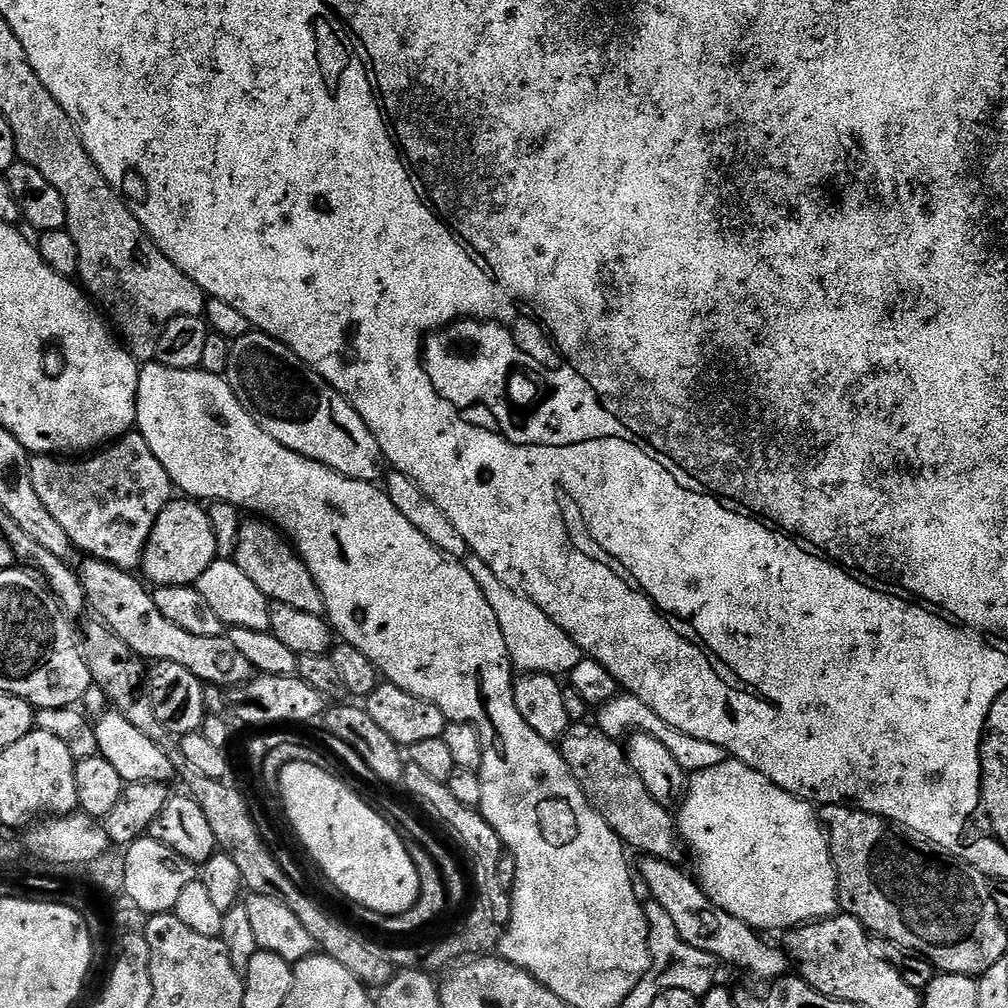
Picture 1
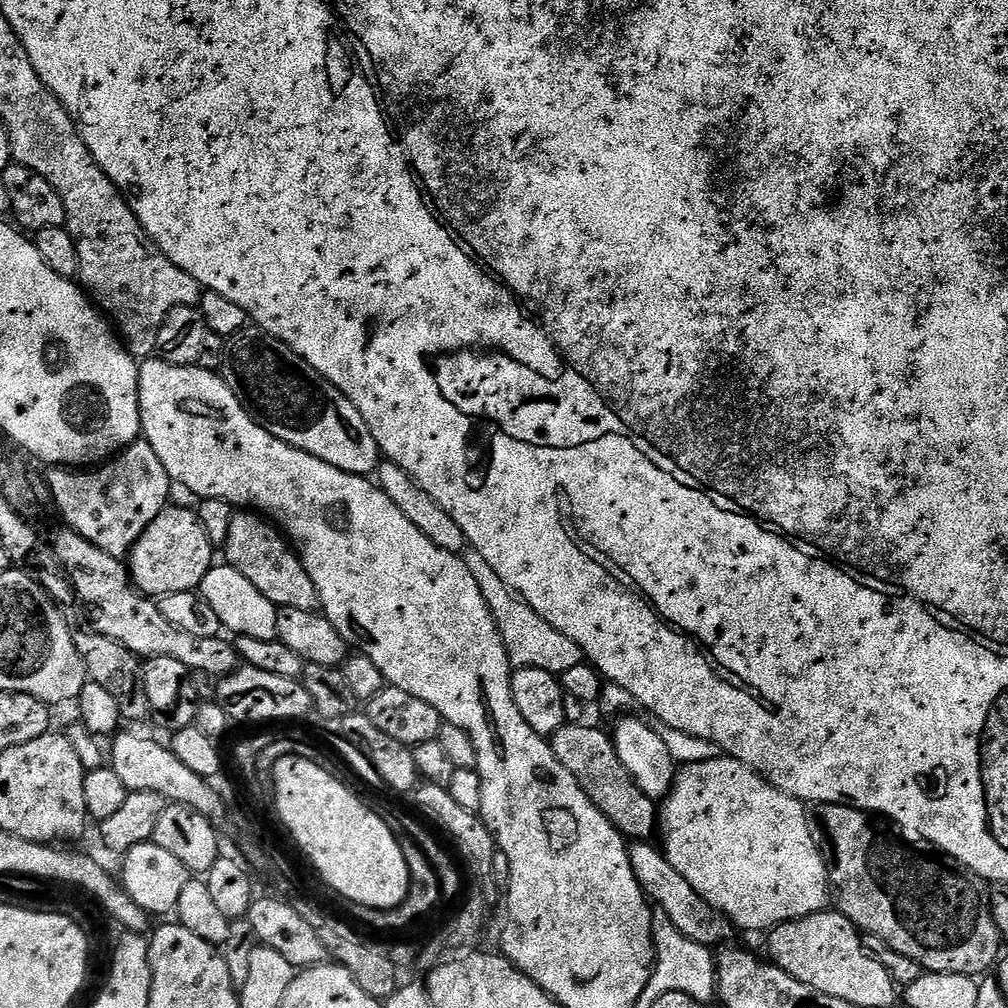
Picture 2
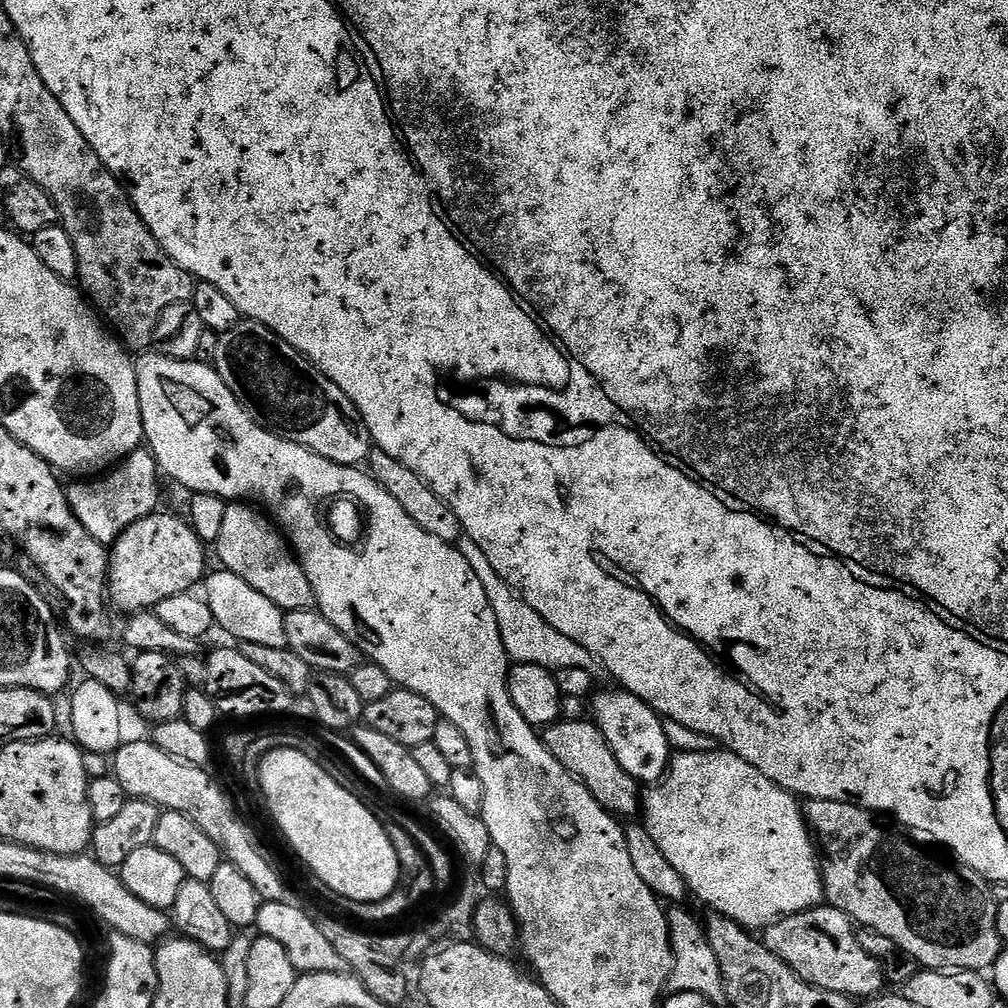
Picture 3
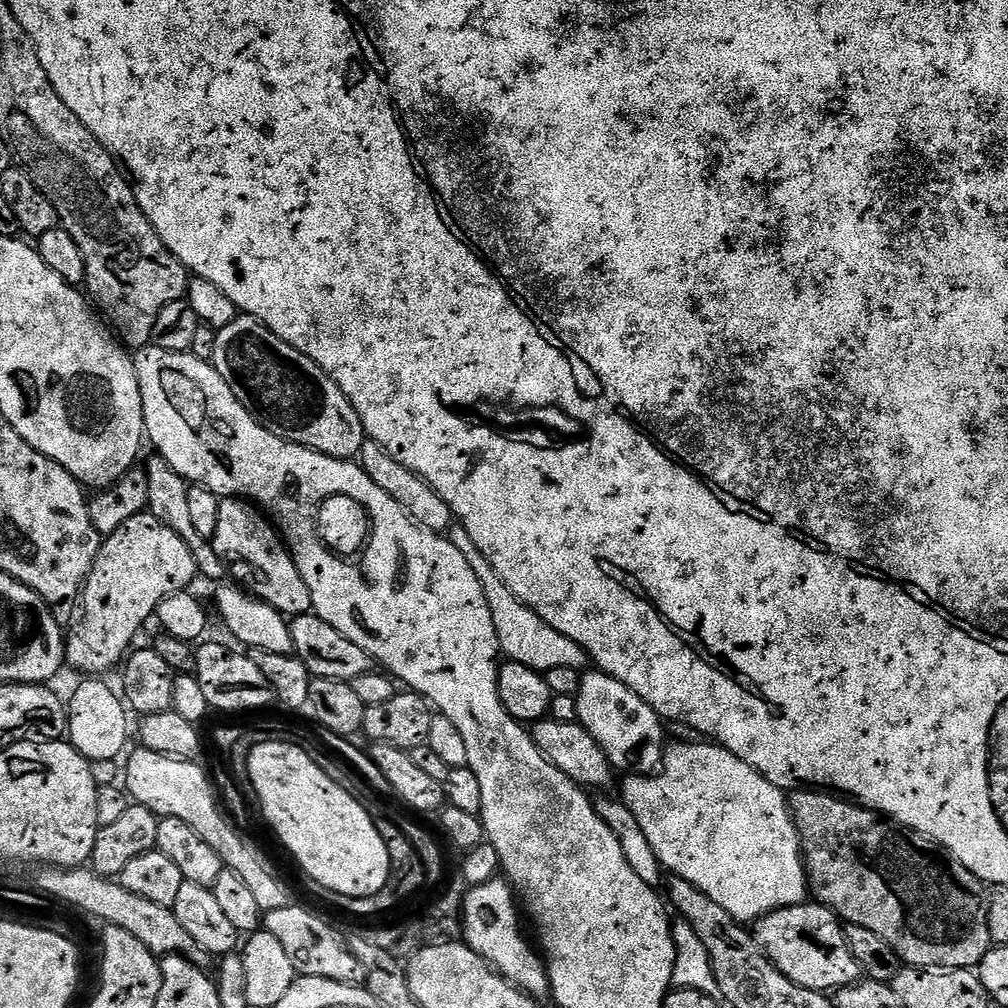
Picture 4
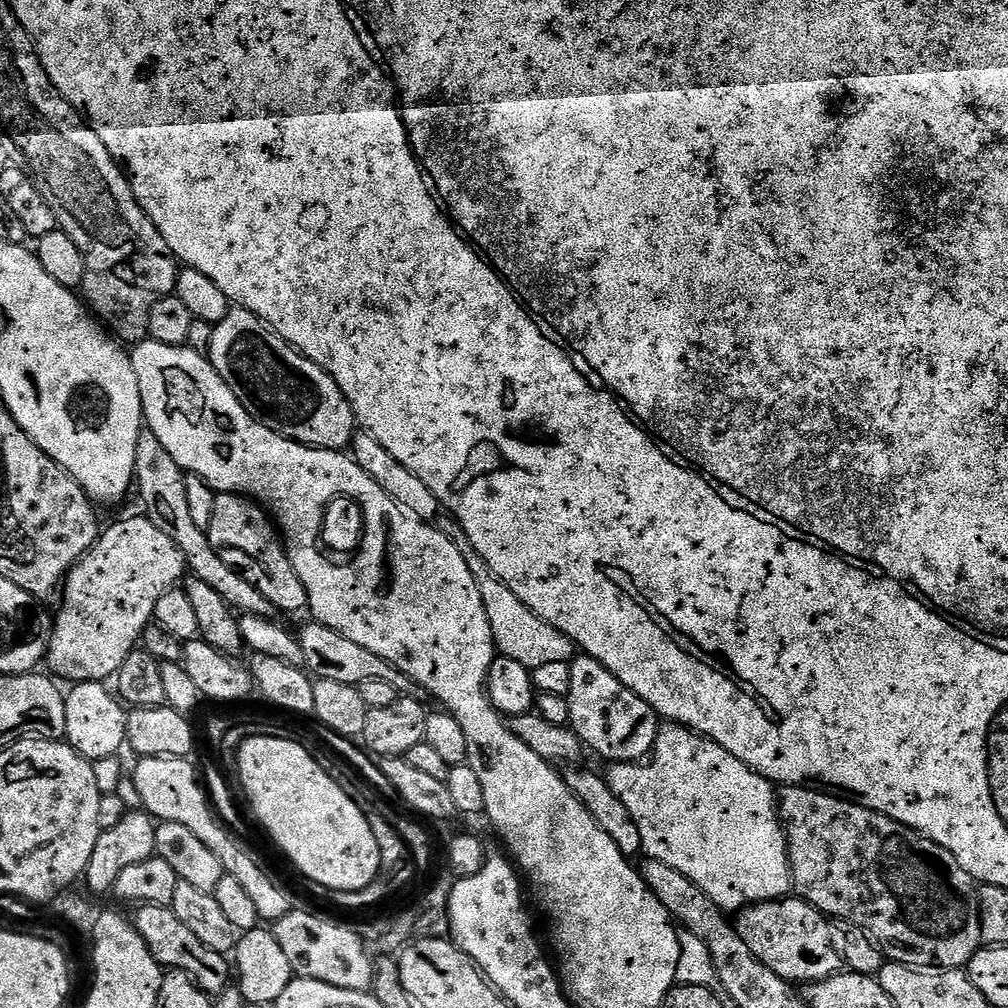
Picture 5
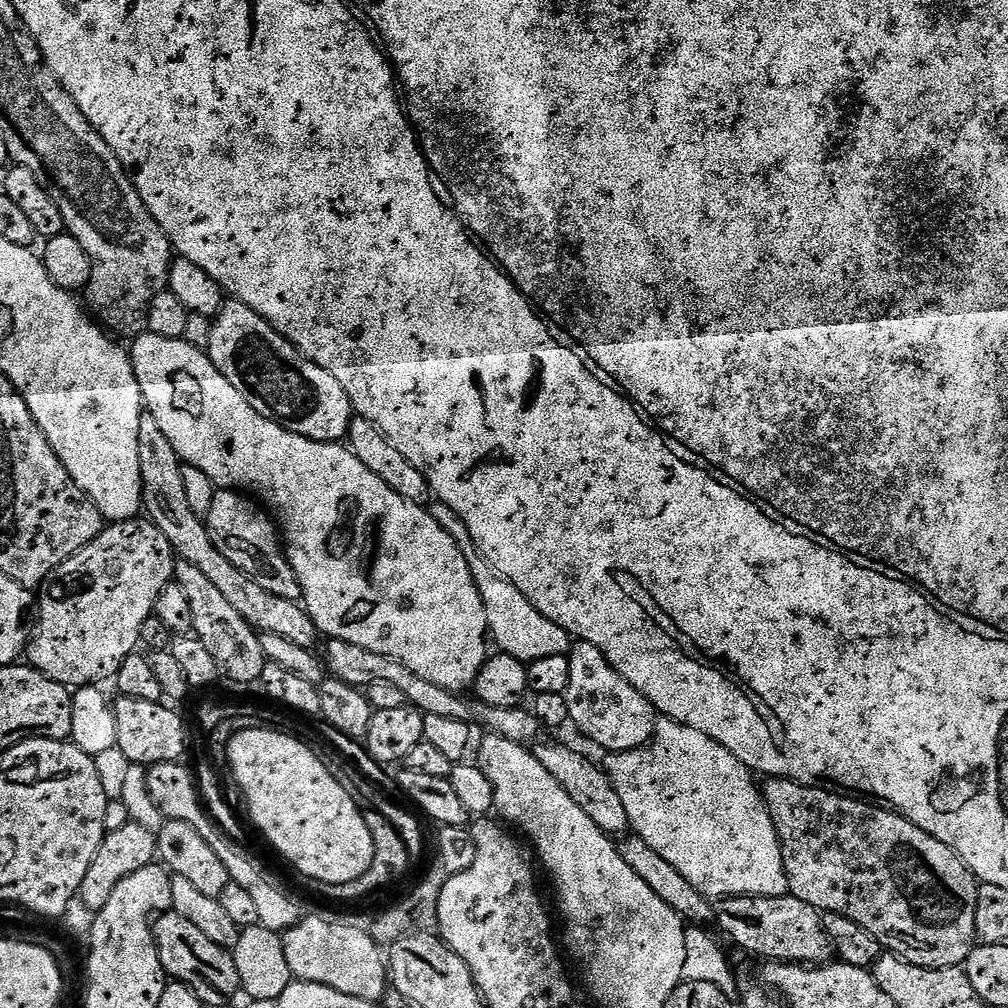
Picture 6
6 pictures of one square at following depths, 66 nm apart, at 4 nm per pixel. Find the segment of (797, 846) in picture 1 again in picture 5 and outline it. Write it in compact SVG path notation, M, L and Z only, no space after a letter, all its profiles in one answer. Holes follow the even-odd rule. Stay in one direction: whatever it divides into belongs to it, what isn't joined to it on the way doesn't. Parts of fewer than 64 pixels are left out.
M664 722L661 723L656 745L652 747L650 759L647 762L631 764L612 762L607 765L607 768L606 779L610 790L614 790L614 794L618 794L620 801L626 805L626 810L630 810L630 818L634 818L634 826L638 826L638 834L642 834L643 851L651 859L666 862L666 866L674 866L674 870L678 870L678 874L686 874L686 878L690 878L690 882L694 882L698 886L698 890L706 890L706 894L710 894L710 898L718 907L724 909L725 913L735 914L741 908L748 907L749 904L761 904L767 900L783 900L793 891L792 867L788 861L788 837L784 834L784 826L778 815L777 789L767 776L760 775L750 766L746 766L746 762L734 758L734 754L730 754L730 750L718 746L718 742L708 740L699 732L694 732L682 724Z

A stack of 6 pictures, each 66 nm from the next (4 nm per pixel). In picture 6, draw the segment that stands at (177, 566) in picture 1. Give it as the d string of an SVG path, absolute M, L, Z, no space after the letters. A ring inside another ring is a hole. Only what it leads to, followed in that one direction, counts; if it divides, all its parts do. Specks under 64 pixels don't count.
M137 518L134 520L122 520L112 522L105 527L104 531L98 534L98 538L94 542L90 542L82 550L78 550L78 554L74 554L70 558L66 558L66 562L62 562L62 566L55 568L49 576L44 579L43 584L38 589L38 616L40 612L40 621L35 621L34 631L30 636L30 643L26 649L26 660L31 667L37 668L46 678L50 678L54 682L58 682L62 687L69 690L77 690L87 688L88 685L103 685L103 680L111 681L118 674L118 670L122 666L122 662L126 662L126 658L133 655L137 651L140 644L140 635L142 634L142 626L153 619L156 611L156 603L158 602L158 594L162 594L165 586L173 583L174 573L178 557L173 552L170 542L166 538L166 534L162 534L162 530L158 530L158 526L153 524L147 518Z

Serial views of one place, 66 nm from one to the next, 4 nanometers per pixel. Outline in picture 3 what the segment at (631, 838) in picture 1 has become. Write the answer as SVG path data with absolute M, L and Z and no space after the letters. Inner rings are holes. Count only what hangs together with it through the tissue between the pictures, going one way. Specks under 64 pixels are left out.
M563 718L548 725L542 732L542 743L550 750L553 760L558 761L569 776L584 785L584 790L594 794L594 798L617 818L632 816L641 811L642 788L622 766L618 766L618 758L614 758L614 750L606 742L602 730L591 719L565 720Z

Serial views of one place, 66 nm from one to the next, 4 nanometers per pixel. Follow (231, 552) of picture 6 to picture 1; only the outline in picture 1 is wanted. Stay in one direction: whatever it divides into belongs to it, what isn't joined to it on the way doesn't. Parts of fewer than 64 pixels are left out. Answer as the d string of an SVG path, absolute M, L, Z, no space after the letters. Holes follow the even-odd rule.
M248 518L238 530L238 546L234 562L258 590L272 604L294 606L294 610L303 610L305 614L324 616L322 590L314 582L310 570L304 565L304 559L296 553L295 547L271 523L260 518Z

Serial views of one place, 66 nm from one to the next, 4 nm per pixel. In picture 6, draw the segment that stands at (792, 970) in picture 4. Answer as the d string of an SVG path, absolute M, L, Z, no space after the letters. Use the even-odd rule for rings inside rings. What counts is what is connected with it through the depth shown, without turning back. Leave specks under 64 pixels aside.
M790 894L783 896L726 896L717 899L714 904L714 924L717 924L744 952L753 952L761 956L764 962L781 964L803 964L819 966L833 959L832 939L826 934L821 913L814 906L794 898Z

